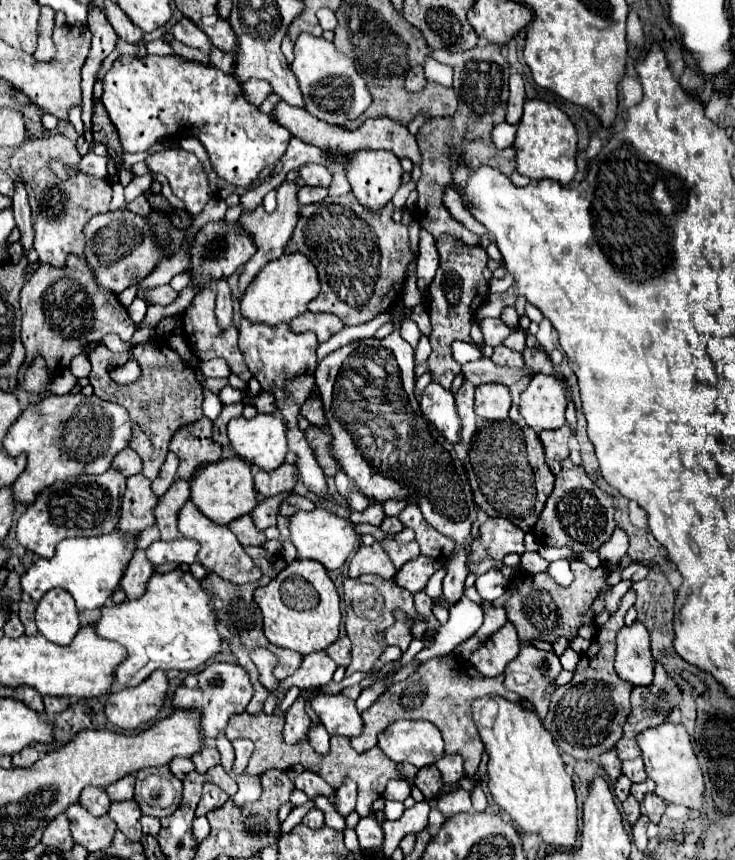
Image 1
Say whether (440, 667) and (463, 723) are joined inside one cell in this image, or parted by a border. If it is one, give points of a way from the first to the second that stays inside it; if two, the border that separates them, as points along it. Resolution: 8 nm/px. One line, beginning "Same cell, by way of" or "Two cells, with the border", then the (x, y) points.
Same cell, by way of (440, 703), (458, 727)

